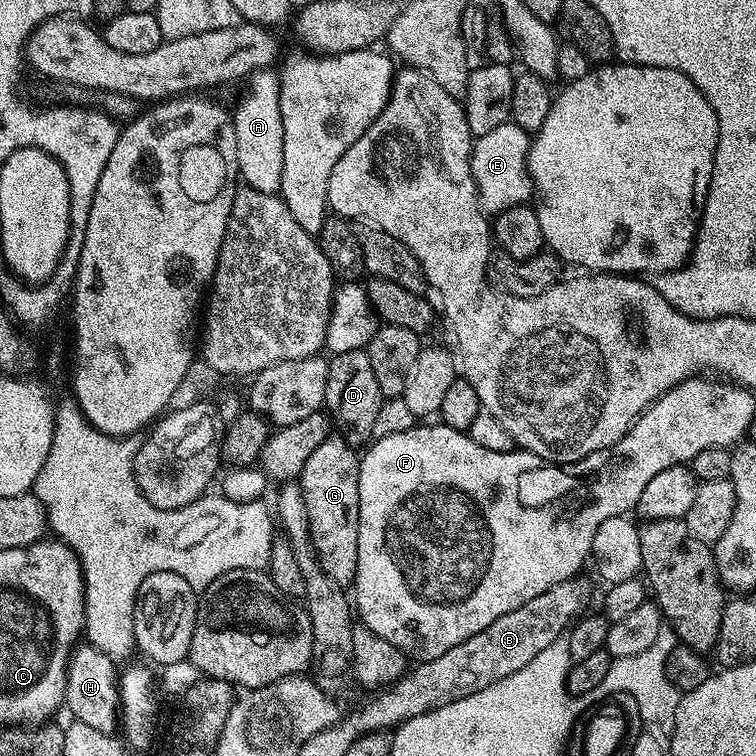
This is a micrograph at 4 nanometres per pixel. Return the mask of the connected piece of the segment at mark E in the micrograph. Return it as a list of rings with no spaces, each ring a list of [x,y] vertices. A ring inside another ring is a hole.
[[[514,123],[497,126],[490,134],[475,137],[472,145],[472,173],[480,207],[488,214],[510,210],[510,206],[527,204],[533,199],[532,175],[528,173],[530,134]]]

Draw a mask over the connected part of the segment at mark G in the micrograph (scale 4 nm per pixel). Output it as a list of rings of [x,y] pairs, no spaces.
[[[330,434],[322,446],[318,446],[318,450],[306,458],[298,477],[316,557],[325,574],[341,586],[355,585],[358,570],[359,473],[360,456],[357,449],[343,435]]]

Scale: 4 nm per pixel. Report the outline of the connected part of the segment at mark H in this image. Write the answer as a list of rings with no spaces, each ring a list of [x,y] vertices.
[[[87,642],[77,643],[68,660],[64,704],[72,711],[71,719],[78,724],[91,726],[93,730],[115,733],[120,719],[120,690],[118,667],[103,648],[95,648]]]

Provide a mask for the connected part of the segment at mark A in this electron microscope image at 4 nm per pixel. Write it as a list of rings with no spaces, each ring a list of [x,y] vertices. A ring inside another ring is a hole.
[[[261,70],[247,77],[244,86],[244,97],[232,112],[238,176],[247,187],[276,194],[282,182],[282,110],[278,110],[280,77],[275,71]]]

